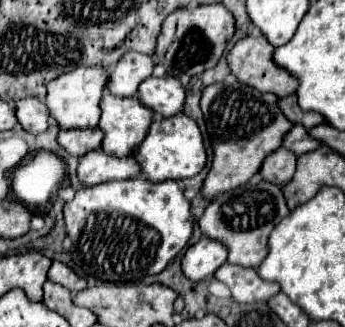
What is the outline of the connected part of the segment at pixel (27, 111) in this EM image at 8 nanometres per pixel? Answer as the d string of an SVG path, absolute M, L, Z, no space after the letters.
M26 97L16 103L16 117L28 133L38 135L48 129L50 111L38 97Z

